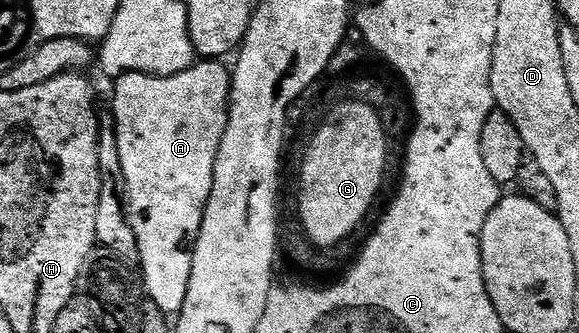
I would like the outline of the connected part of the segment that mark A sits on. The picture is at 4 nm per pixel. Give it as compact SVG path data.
M199 60L188 70L177 72L173 76L153 76L152 74L120 74L115 82L115 135L117 136L117 152L121 156L121 172L123 173L123 188L125 191L125 209L127 219L133 228L133 236L137 236L137 248L139 249L138 269L141 271L141 281L147 295L168 316L178 315L179 310L185 304L185 292L189 292L189 276L191 275L191 251L195 249L195 241L199 239L203 213L207 207L207 201L213 188L213 172L217 152L221 148L221 140L225 136L227 127L227 104L231 96L232 71L223 67L219 60Z

